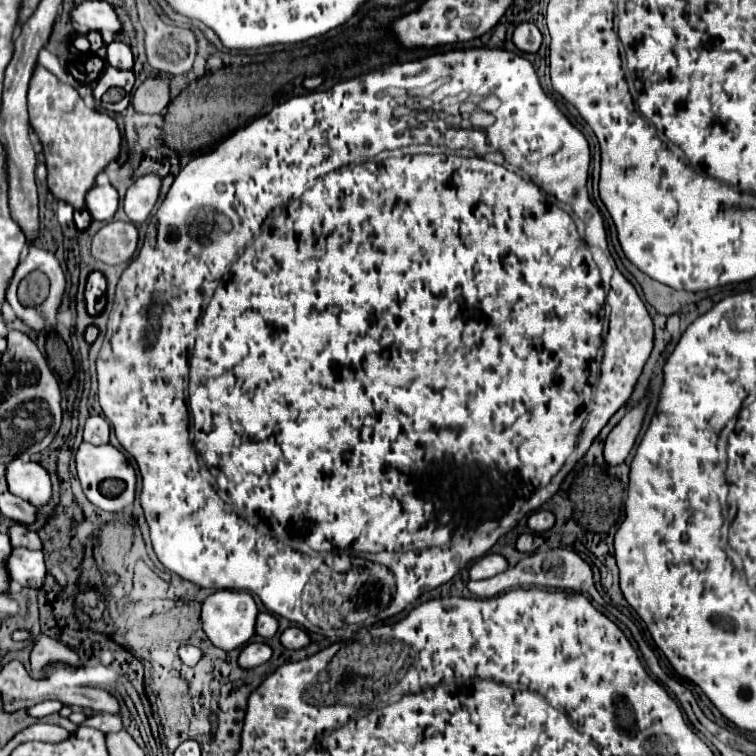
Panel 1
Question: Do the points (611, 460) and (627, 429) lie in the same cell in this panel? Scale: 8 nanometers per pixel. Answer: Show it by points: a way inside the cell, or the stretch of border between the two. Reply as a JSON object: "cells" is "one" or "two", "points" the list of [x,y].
{"cells":"one","points":[[616,445]]}

